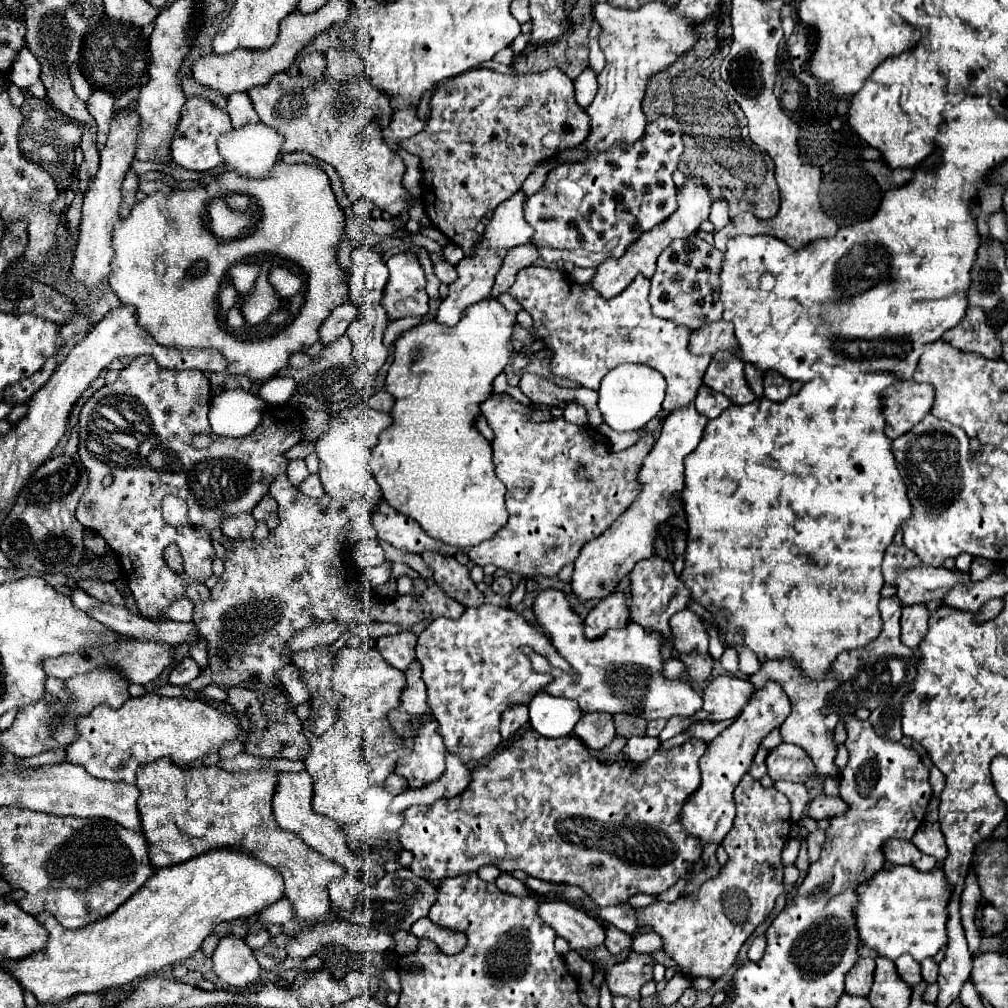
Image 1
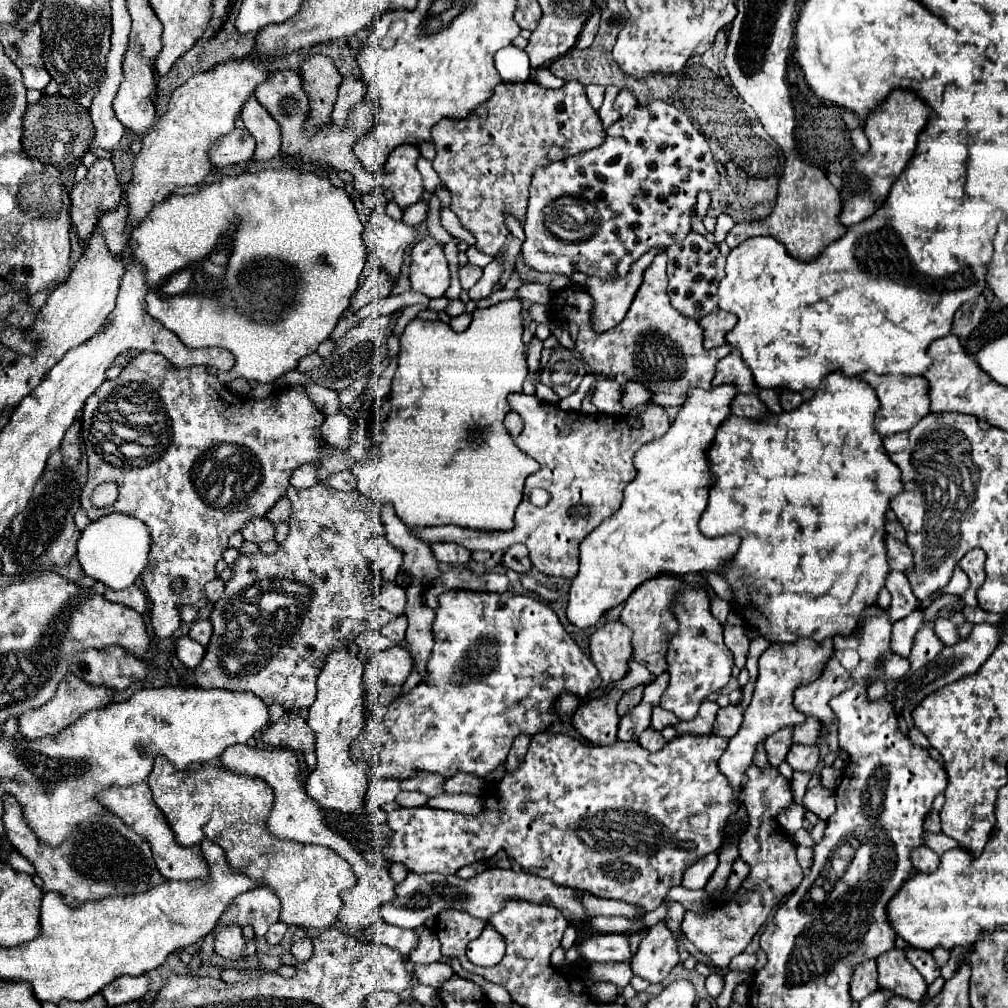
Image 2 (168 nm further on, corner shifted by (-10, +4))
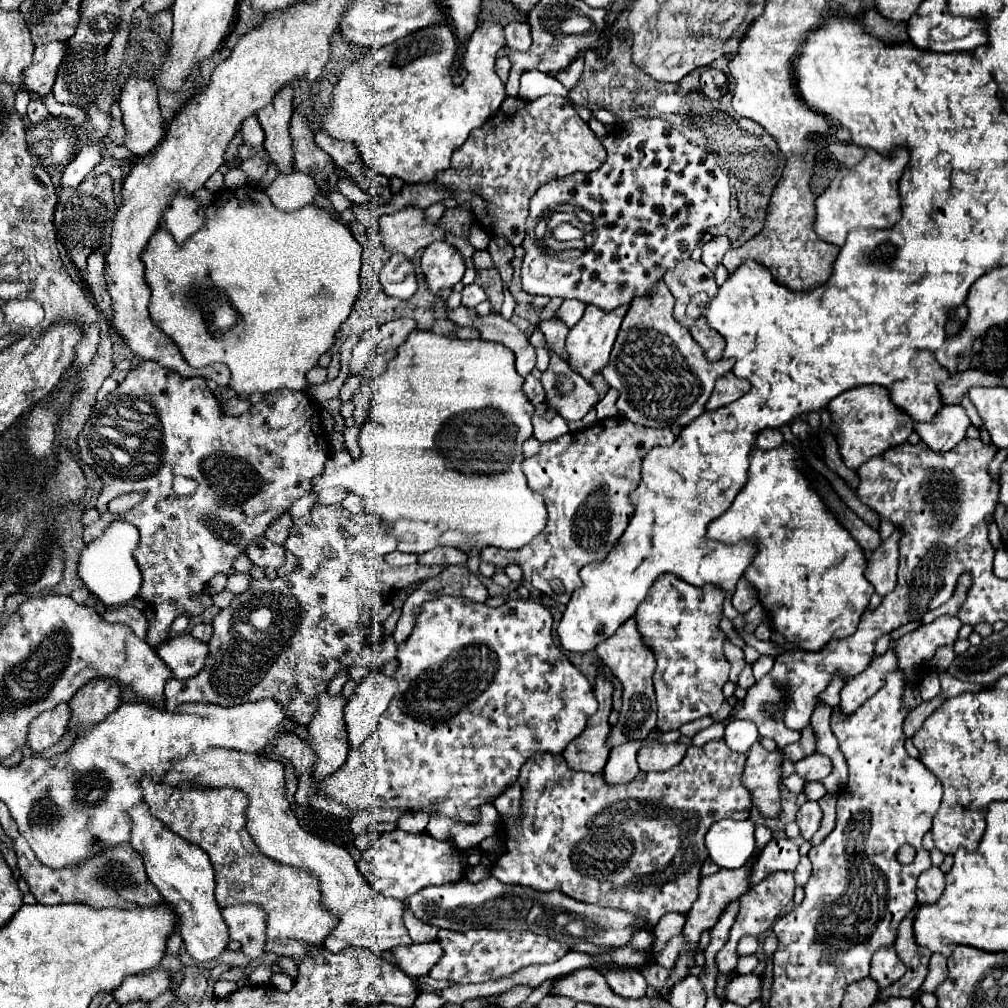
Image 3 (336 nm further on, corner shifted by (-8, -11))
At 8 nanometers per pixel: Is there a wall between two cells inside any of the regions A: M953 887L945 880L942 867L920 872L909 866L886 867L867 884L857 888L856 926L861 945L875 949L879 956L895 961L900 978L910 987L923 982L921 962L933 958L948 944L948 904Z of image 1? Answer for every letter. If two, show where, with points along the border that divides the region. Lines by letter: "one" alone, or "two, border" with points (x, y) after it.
A: two, border (895, 961), (905, 953), (911, 955), (920, 963)

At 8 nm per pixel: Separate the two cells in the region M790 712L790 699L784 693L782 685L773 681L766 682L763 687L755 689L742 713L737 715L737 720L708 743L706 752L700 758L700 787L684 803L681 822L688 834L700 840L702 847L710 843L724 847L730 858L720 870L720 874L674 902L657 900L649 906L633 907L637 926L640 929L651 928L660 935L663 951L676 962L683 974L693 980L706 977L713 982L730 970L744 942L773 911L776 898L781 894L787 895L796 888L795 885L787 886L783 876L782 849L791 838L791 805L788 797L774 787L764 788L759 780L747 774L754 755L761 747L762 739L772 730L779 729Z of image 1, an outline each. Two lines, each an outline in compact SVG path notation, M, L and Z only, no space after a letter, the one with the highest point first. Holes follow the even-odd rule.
M768 681L763 687L755 689L742 713L737 715L737 720L708 743L706 752L699 761L700 787L684 803L681 815L684 829L688 834L697 837L702 847L710 843L720 845L726 833L731 830L737 810L733 792L739 780L749 772L754 755L761 747L762 739L772 730L779 729L790 712L790 699L784 693L782 685Z
M747 773L739 780L733 797L736 814L731 830L726 833L721 843L730 858L720 870L720 874L674 902L657 900L649 906L633 907L637 926L640 929L651 928L660 935L663 951L676 962L683 974L693 980L706 977L713 982L730 970L744 942L773 911L776 898L781 894L787 895L796 888L795 885L787 886L783 876L782 849L791 838L791 805L788 797L774 787L764 788L759 780Z

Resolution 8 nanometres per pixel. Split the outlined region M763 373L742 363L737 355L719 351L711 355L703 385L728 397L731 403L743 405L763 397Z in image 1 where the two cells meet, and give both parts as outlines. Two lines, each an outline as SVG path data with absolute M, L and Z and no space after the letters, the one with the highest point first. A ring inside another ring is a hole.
M726 351L716 352L711 355L711 362L704 373L703 385L728 397L733 404L753 402L755 394L745 378L744 366L745 363L742 363L737 355Z
M745 363L745 378L755 394L755 400L763 397L763 373L760 373L754 366Z

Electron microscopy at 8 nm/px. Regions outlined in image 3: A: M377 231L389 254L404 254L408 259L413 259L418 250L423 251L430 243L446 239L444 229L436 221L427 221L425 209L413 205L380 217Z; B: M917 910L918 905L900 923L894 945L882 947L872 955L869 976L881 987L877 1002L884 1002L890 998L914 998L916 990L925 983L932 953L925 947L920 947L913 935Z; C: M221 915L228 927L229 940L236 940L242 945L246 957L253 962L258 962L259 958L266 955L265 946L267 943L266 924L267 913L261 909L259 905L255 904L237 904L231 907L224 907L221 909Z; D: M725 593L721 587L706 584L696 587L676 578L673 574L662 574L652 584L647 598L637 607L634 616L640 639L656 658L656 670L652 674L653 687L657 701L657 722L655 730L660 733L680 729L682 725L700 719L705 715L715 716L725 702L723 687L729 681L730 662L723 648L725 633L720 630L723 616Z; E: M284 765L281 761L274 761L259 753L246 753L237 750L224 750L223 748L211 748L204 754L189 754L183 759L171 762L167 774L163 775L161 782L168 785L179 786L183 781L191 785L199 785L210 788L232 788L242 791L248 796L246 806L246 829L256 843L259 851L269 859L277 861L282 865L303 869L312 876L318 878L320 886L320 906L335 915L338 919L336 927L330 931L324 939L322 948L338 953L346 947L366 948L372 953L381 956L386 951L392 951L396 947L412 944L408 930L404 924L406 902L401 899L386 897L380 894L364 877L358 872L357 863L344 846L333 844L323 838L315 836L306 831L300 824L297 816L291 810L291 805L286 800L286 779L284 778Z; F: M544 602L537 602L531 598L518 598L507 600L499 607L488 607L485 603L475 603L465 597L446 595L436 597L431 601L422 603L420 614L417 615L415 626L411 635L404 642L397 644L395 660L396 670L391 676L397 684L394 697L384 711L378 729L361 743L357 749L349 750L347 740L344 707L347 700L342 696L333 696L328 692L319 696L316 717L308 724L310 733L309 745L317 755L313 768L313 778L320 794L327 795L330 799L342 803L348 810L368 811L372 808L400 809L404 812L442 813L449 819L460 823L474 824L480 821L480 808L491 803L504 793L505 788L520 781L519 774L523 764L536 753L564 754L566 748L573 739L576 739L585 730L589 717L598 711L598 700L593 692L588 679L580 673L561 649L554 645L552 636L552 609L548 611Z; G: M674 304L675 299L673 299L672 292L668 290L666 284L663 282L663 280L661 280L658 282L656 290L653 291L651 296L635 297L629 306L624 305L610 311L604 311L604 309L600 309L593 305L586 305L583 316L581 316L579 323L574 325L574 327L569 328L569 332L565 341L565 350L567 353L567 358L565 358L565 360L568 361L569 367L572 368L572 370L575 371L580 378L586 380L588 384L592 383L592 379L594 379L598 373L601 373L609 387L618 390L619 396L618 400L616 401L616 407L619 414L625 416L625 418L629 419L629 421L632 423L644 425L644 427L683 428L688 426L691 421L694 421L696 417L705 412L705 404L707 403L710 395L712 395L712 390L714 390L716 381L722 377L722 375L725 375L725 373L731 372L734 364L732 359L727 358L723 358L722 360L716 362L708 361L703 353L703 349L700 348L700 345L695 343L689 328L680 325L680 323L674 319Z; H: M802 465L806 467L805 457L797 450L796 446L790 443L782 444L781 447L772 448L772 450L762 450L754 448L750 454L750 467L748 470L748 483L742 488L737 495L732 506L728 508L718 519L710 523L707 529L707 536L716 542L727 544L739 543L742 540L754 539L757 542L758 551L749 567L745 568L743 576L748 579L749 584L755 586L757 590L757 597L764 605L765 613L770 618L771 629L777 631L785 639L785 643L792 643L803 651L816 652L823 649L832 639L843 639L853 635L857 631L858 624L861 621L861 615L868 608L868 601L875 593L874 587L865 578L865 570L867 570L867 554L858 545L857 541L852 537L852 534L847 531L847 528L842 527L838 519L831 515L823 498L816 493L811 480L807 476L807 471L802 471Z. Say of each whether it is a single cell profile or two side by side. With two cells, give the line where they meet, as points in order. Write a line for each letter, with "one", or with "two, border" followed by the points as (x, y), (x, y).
A: one
B: two, border (893, 945), (897, 956), (904, 963), (905, 970), (897, 980), (881, 988)
C: one
D: one
E: one
F: two, border (349, 750), (344, 762), (333, 773), (327, 775), (317, 786)
G: two, border (629, 306), (619, 326), (608, 362), (601, 369), (601, 372)
H: one

